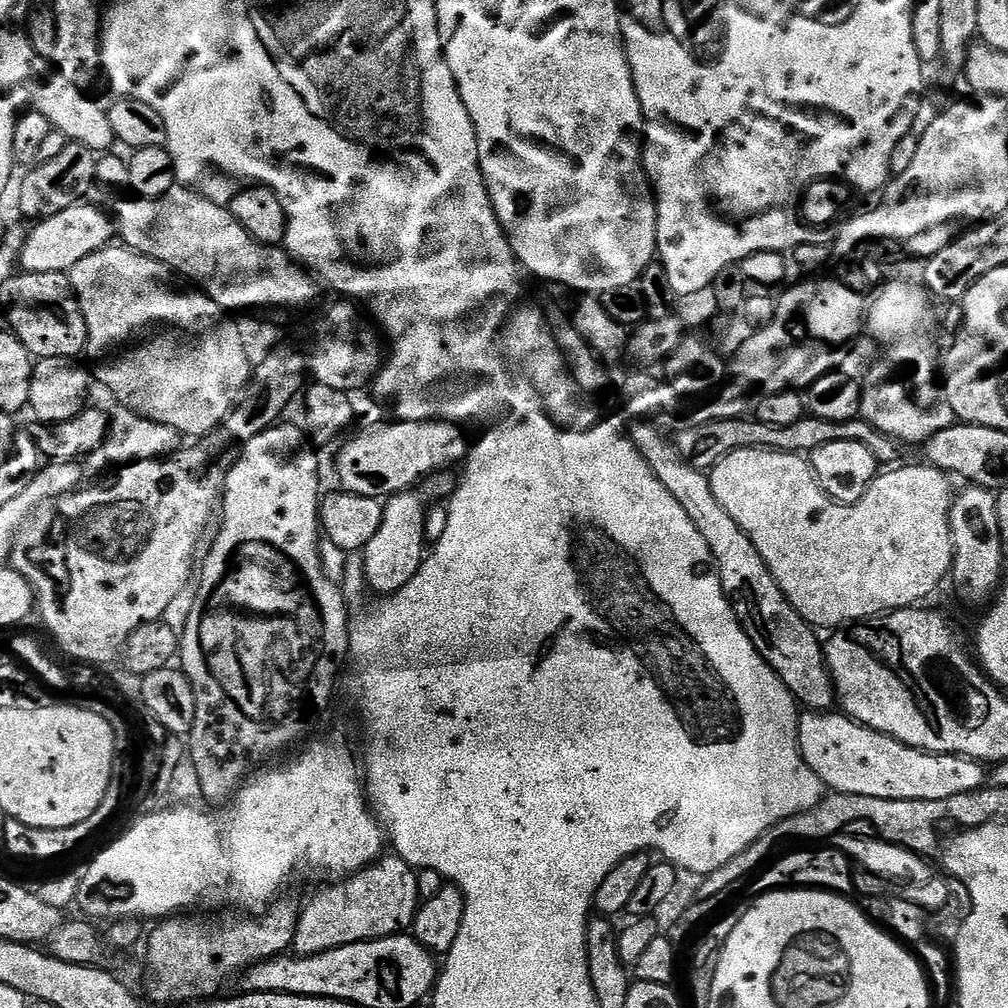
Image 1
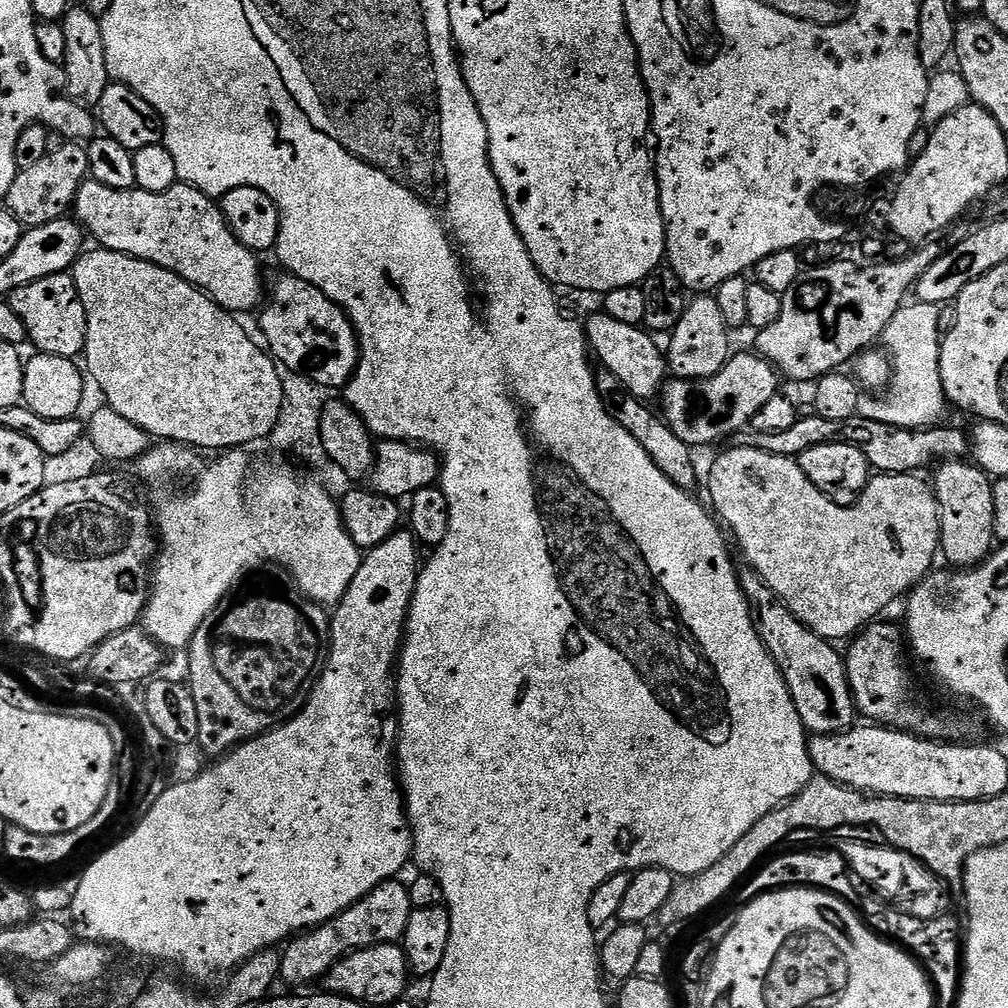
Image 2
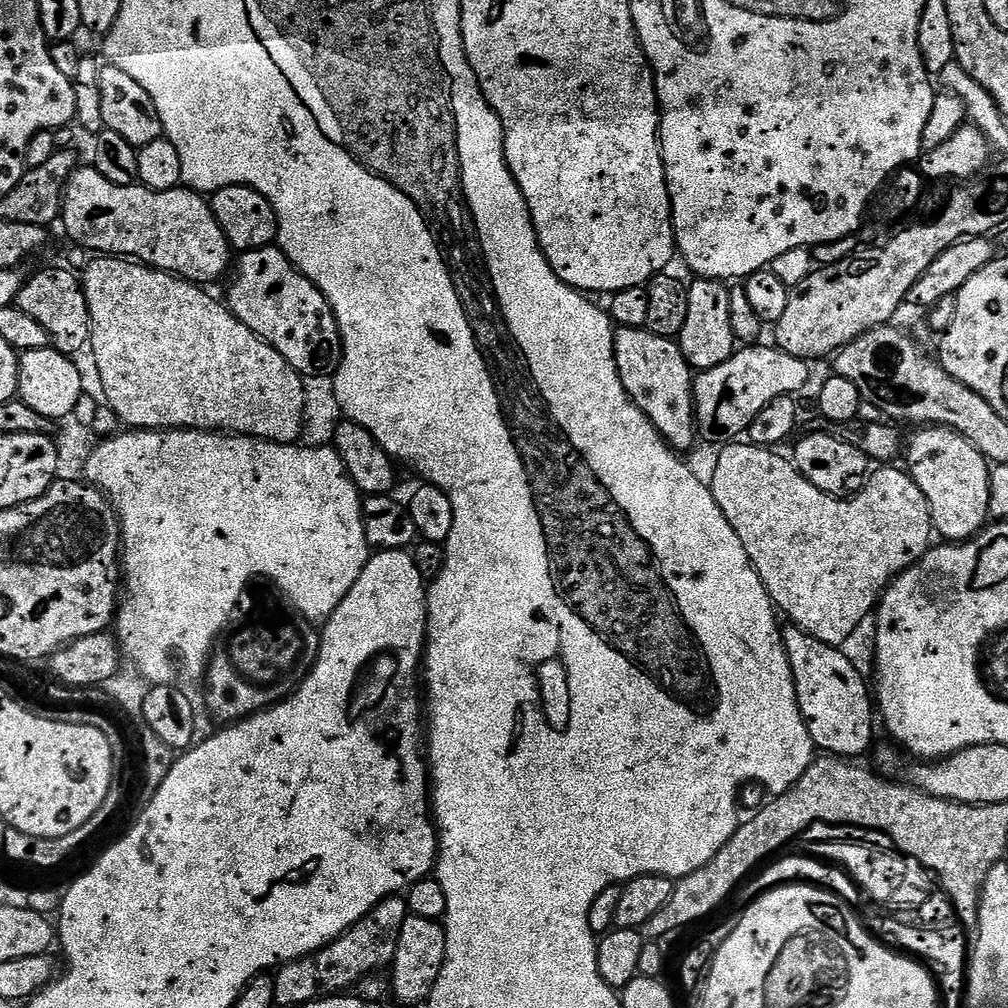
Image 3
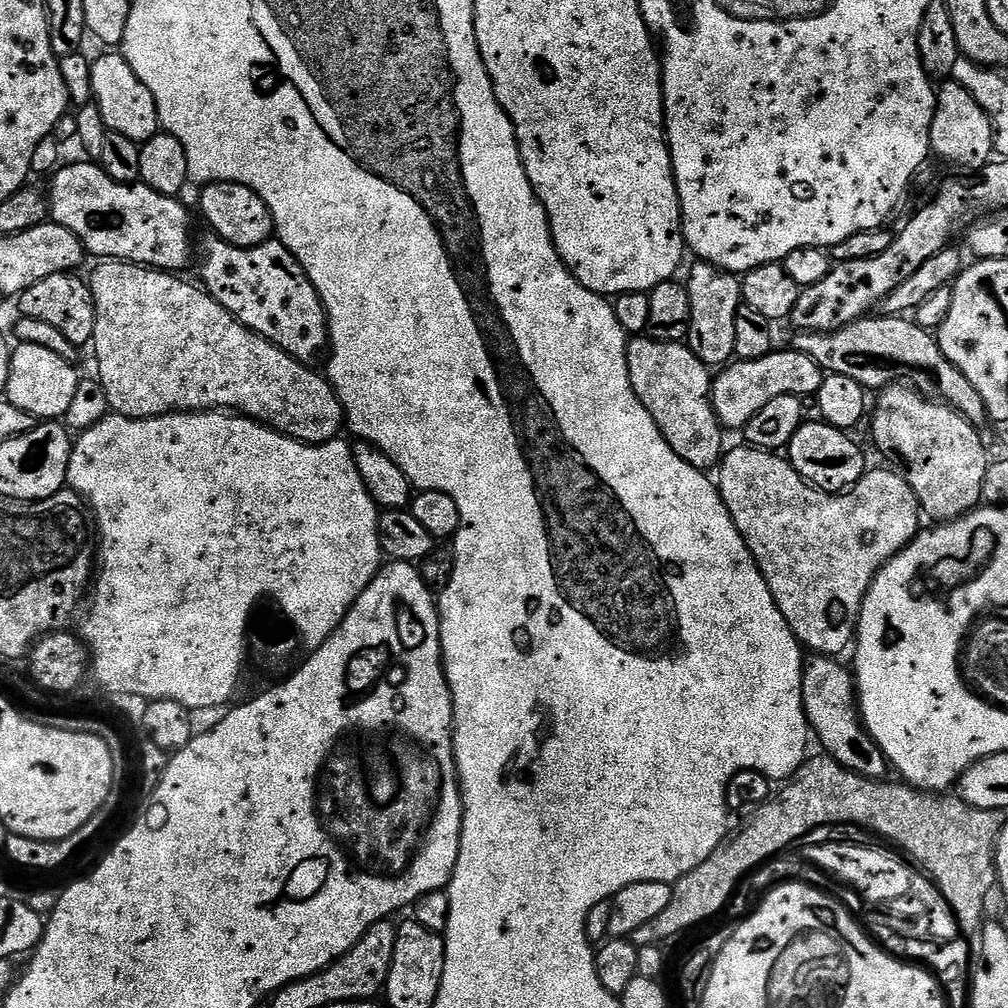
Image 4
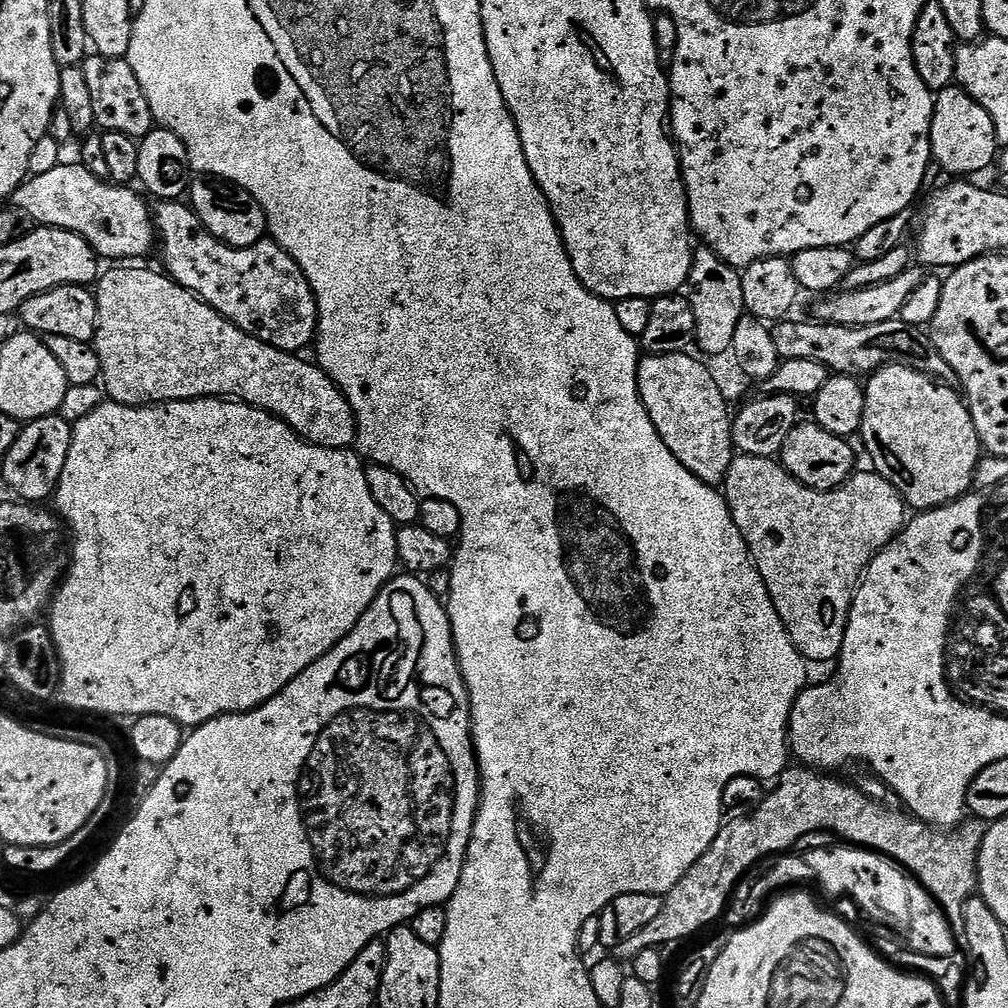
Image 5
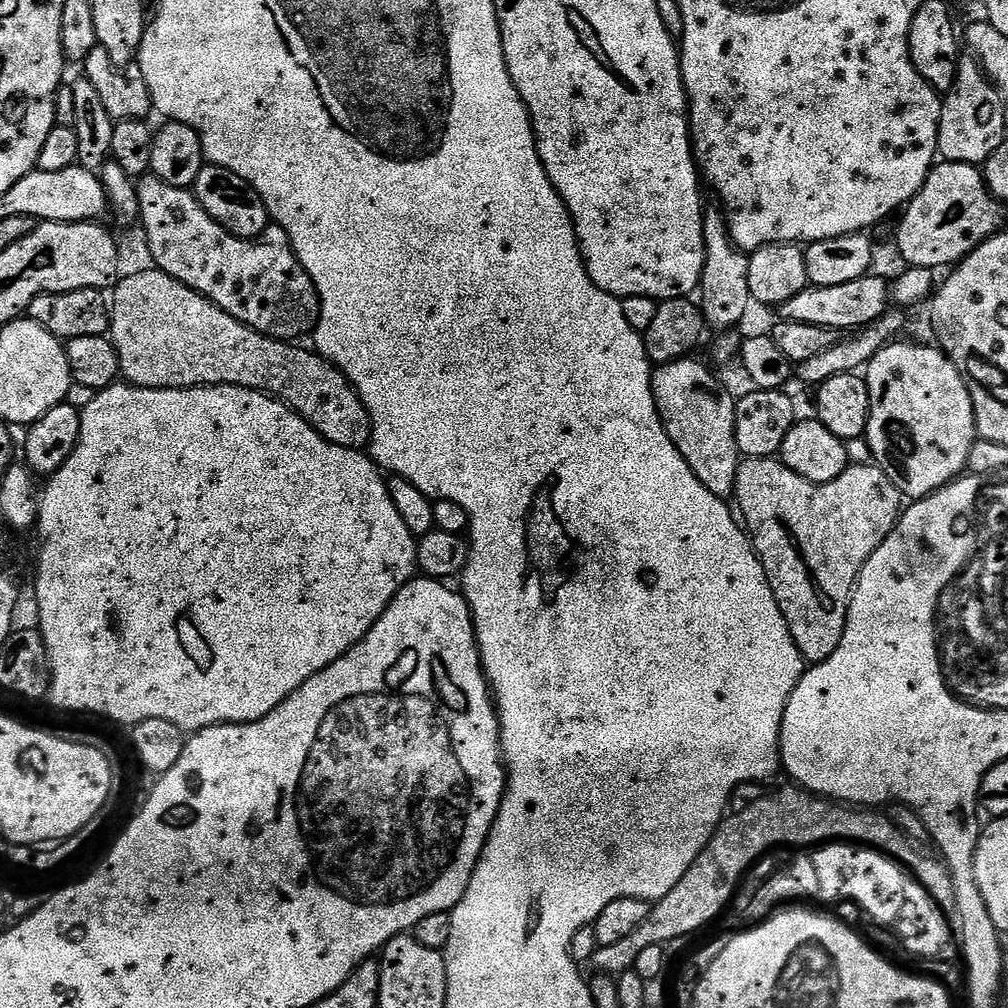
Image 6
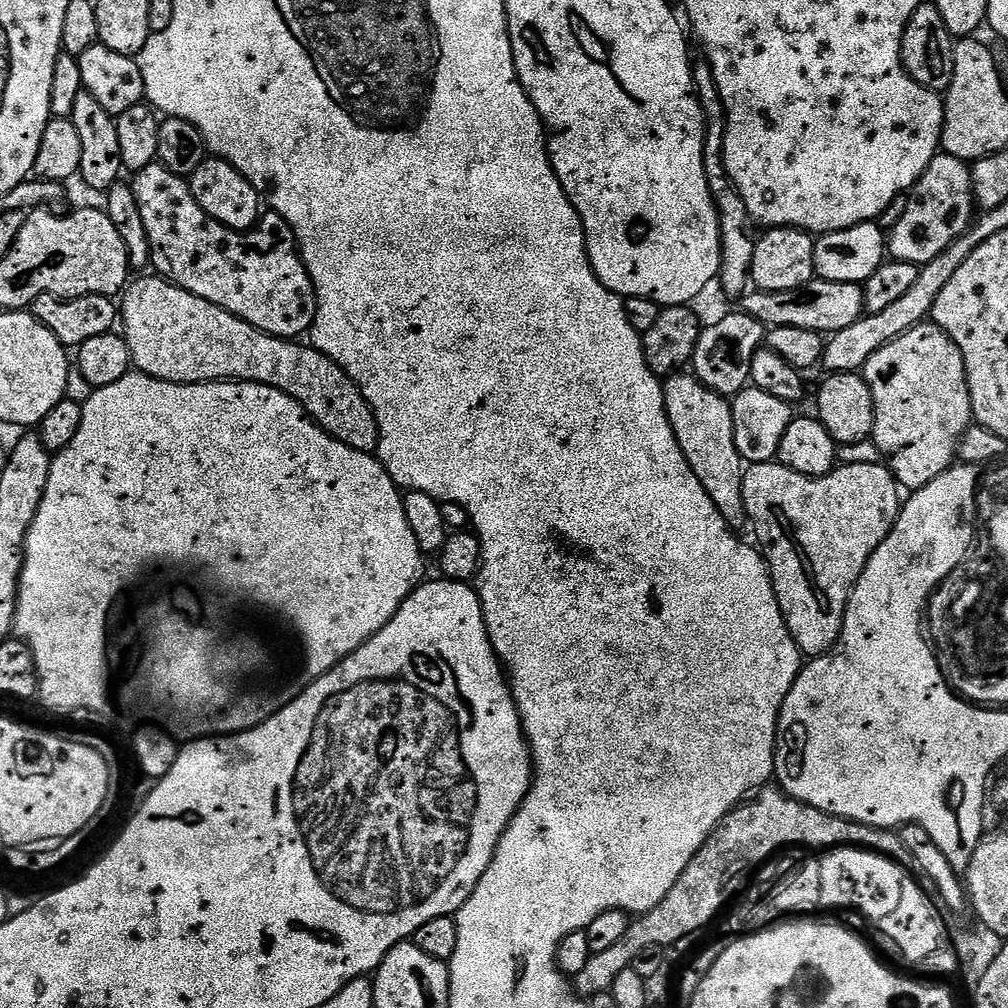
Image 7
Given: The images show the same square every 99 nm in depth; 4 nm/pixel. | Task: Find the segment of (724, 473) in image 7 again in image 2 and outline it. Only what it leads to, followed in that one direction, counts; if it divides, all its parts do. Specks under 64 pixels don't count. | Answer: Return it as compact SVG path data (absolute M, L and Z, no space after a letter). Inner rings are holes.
M597 310L589 318L588 324L583 325L583 329L599 367L605 372L614 374L614 378L622 382L627 392L645 402L652 402L655 396L657 399L661 395L666 377L669 375L668 362L661 345L659 348L652 341L655 340L653 333L635 324L618 322L618 318L610 318L610 314L603 310Z

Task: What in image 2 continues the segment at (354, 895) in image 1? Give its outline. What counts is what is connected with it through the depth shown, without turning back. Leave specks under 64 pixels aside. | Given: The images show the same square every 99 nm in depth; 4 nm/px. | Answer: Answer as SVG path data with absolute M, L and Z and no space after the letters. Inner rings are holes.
M399 879L386 880L374 891L366 894L354 906L350 906L340 916L330 922L319 924L308 932L301 932L283 945L280 952L280 980L293 984L300 990L303 984L323 981L337 962L349 952L362 948L371 948L373 944L394 944L404 939L406 922L410 922L412 903L408 893L408 884Z

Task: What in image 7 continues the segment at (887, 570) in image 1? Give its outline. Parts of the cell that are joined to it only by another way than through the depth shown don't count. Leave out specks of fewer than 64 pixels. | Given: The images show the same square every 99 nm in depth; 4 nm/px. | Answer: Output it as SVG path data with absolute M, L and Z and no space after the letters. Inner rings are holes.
M883 463L839 466L824 476L803 476L785 464L754 464L744 469L742 482L744 511L756 527L759 551L772 575L774 594L782 610L782 618L805 657L823 656L835 648L844 628L848 597L858 582L866 562L882 546L890 534L902 507L902 492L891 470Z

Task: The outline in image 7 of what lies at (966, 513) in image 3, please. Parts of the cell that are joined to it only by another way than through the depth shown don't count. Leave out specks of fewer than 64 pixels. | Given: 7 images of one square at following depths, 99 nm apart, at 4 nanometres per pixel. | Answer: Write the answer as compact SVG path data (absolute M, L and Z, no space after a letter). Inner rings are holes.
M919 324L894 342L882 346L882 350L866 362L862 375L872 391L876 411L871 439L875 441L883 463L891 470L897 485L904 490L915 490L934 482L934 478L953 467L962 434L973 423L966 366L954 341L936 324Z

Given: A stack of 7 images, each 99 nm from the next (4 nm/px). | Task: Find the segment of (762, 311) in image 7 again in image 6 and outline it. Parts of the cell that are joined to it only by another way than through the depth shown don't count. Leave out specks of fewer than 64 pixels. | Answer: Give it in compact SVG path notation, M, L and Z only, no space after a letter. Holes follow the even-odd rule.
M869 274L862 278L854 278L854 282L842 282L842 286L826 286L825 288L817 288L809 286L802 290L802 294L794 294L794 298L790 298L790 302L779 305L779 315L786 320L794 322L806 322L810 326L822 326L833 330L841 330L840 328L852 328L848 330L859 330L868 327L876 320L879 320L885 312L890 308L890 284L887 280L877 274Z

